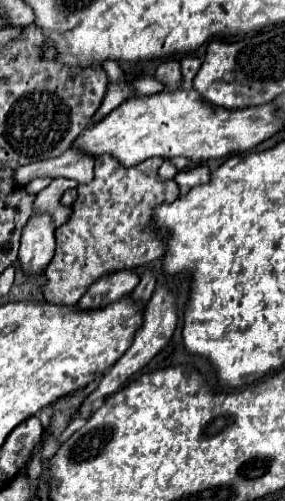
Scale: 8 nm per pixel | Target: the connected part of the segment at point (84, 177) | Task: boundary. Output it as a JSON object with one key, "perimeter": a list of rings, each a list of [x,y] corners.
{"perimeter":[[[70,148],[66,154],[60,158],[44,160],[44,162],[34,162],[28,166],[22,166],[16,170],[16,180],[20,186],[26,186],[30,180],[38,176],[50,176],[50,178],[72,178],[78,184],[86,184],[94,178],[94,156],[88,156],[80,150]]]}

